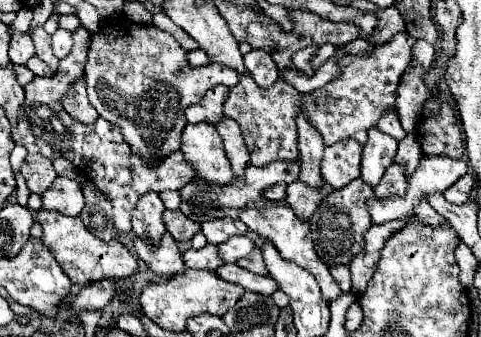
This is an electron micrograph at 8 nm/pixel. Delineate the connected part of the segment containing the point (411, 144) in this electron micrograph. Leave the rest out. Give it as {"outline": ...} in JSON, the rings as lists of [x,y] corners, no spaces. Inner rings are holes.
{"outline":[[[408,133],[404,139],[399,141],[399,148],[394,158],[394,163],[405,165],[407,169],[407,179],[411,177],[411,171],[415,171],[415,165],[419,165],[423,155],[422,149],[420,152],[417,135]]]}

